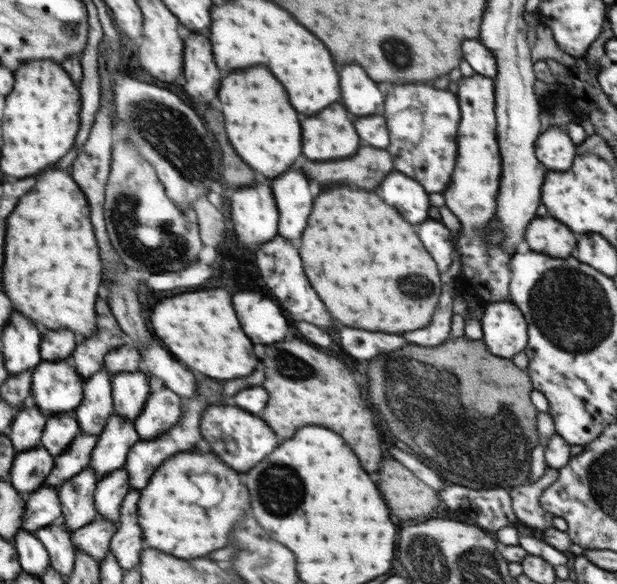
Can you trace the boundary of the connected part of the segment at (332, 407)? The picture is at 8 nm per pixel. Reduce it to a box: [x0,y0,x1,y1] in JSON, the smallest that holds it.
[260,339,384,471]

